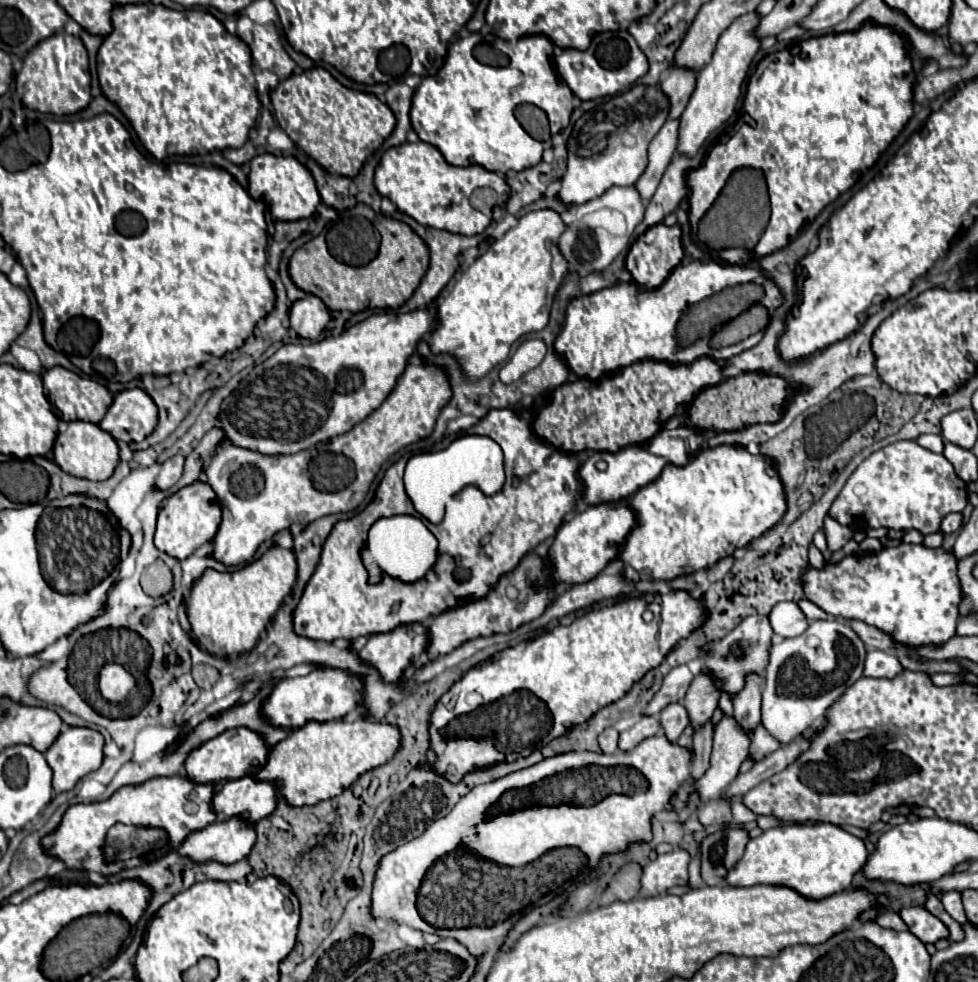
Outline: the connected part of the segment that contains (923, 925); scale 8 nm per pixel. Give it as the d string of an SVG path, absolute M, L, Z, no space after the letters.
M903 908L899 914L909 926L909 932L913 932L925 944L935 944L937 940L949 936L947 926L925 908Z

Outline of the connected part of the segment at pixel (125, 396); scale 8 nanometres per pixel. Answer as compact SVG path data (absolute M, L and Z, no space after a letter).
M141 388L119 392L105 418L99 422L105 432L123 442L141 442L153 432L155 424L157 406Z

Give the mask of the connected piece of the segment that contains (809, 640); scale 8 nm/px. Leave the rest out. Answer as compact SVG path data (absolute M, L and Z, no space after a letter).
M835 618L813 620L803 634L773 644L763 686L763 726L781 744L803 734L825 716L829 706L843 696L847 686L853 686L863 676L865 654L865 644L855 630Z

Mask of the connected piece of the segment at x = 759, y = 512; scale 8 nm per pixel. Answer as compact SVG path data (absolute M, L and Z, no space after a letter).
M717 446L699 452L699 456L687 462L687 466L665 466L663 474L655 482L633 494L629 508L633 510L637 522L617 556L623 562L621 574L629 582L657 582L711 568L719 560L731 556L737 548L743 548L759 538L781 520L785 512L785 492L767 458L759 454L753 456L741 446Z

